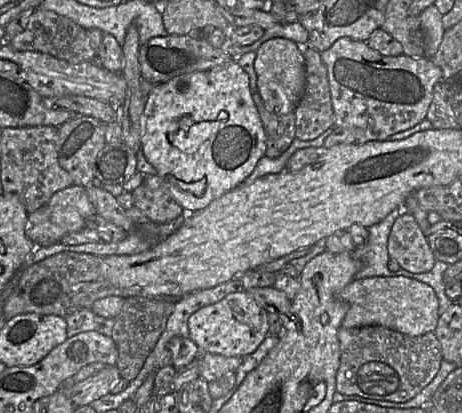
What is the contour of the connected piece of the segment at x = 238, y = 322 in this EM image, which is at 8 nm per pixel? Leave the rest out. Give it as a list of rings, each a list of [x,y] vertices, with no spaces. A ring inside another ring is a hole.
[[[246,290],[234,292],[214,304],[199,309],[189,317],[189,338],[196,343],[200,354],[238,356],[244,359],[256,351],[269,335],[268,314]]]

